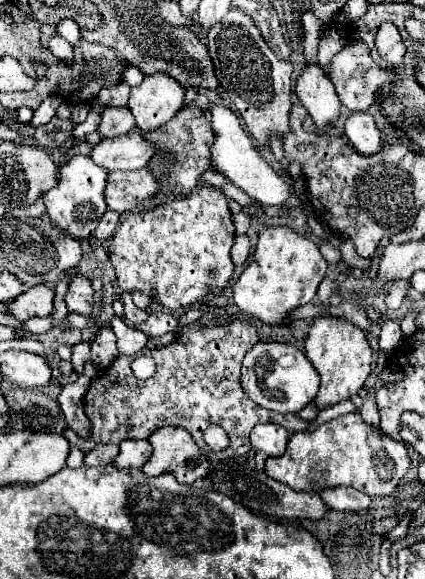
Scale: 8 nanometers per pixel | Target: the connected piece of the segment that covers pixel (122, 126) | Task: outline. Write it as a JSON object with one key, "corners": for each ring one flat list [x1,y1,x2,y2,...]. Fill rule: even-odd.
{"corners":[[97,106,101,124,97,132,105,136,121,136,127,134,135,126,135,118,127,106]]}

